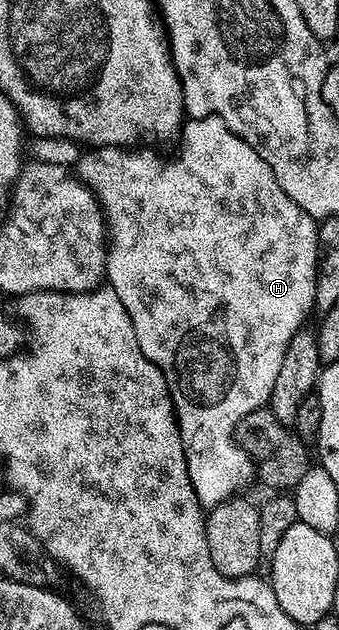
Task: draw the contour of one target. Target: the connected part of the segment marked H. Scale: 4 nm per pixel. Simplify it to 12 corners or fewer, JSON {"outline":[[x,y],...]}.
{"outline":[[217,116],[89,147],[201,508],[257,479],[313,220]]}

